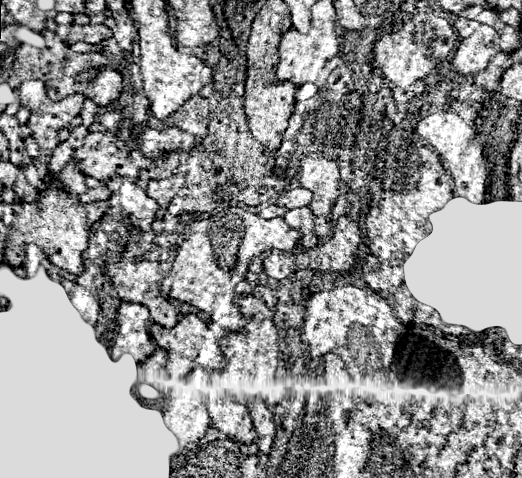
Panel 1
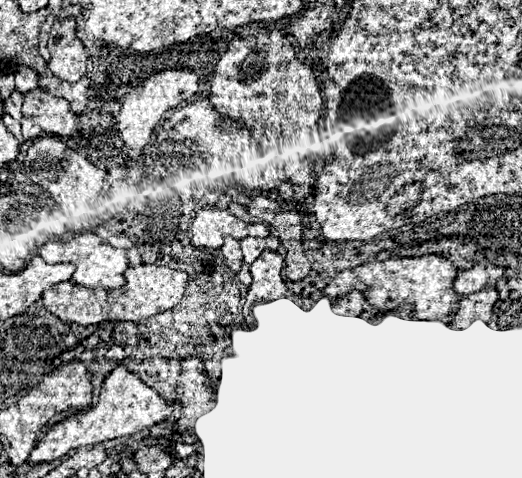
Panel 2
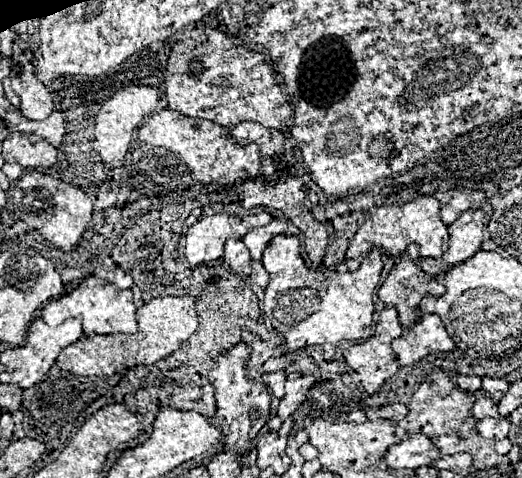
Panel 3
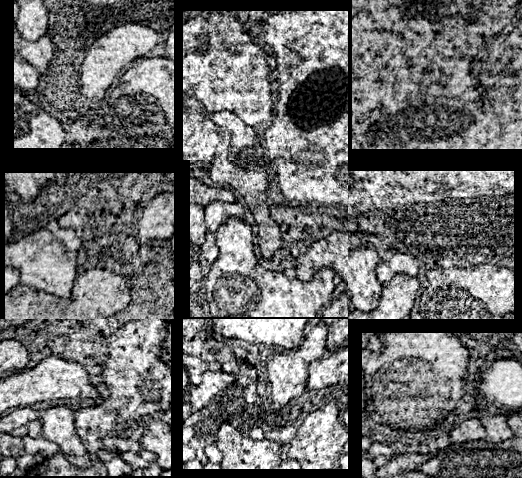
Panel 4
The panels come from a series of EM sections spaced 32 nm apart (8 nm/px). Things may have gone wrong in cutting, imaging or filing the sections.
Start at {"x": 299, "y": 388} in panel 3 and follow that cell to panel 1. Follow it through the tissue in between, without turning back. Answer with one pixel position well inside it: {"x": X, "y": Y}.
{"x": 132, "y": 200}

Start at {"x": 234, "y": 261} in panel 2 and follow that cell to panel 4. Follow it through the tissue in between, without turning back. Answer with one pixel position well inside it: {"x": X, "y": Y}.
{"x": 195, "y": 217}

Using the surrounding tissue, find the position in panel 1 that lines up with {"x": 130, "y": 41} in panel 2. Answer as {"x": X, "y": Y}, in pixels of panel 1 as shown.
{"x": 521, "y": 144}

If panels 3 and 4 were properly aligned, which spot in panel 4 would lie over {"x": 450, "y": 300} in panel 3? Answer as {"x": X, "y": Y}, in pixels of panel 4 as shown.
{"x": 382, "y": 361}

